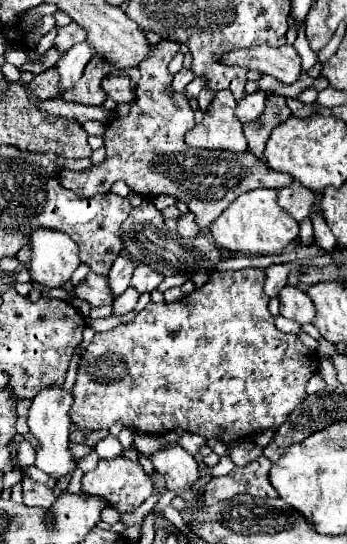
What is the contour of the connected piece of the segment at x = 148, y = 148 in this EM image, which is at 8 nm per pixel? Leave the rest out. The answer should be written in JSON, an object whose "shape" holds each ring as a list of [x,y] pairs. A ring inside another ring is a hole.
{"shape":[[[160,41],[152,47],[148,61],[140,63],[140,81],[136,87],[136,99],[126,117],[110,121],[104,135],[106,161],[92,165],[84,171],[60,171],[60,185],[74,191],[76,195],[94,197],[96,193],[110,193],[116,181],[124,181],[130,191],[144,197],[168,195],[184,201],[196,217],[200,229],[208,229],[210,223],[240,195],[252,189],[268,187],[280,189],[292,183],[288,173],[270,169],[266,163],[256,159],[252,153],[228,153],[228,151],[204,151],[190,149],[184,143],[184,135],[195,125],[194,111],[182,93],[172,89],[172,75],[168,73],[170,59],[178,53],[178,43]]]}

